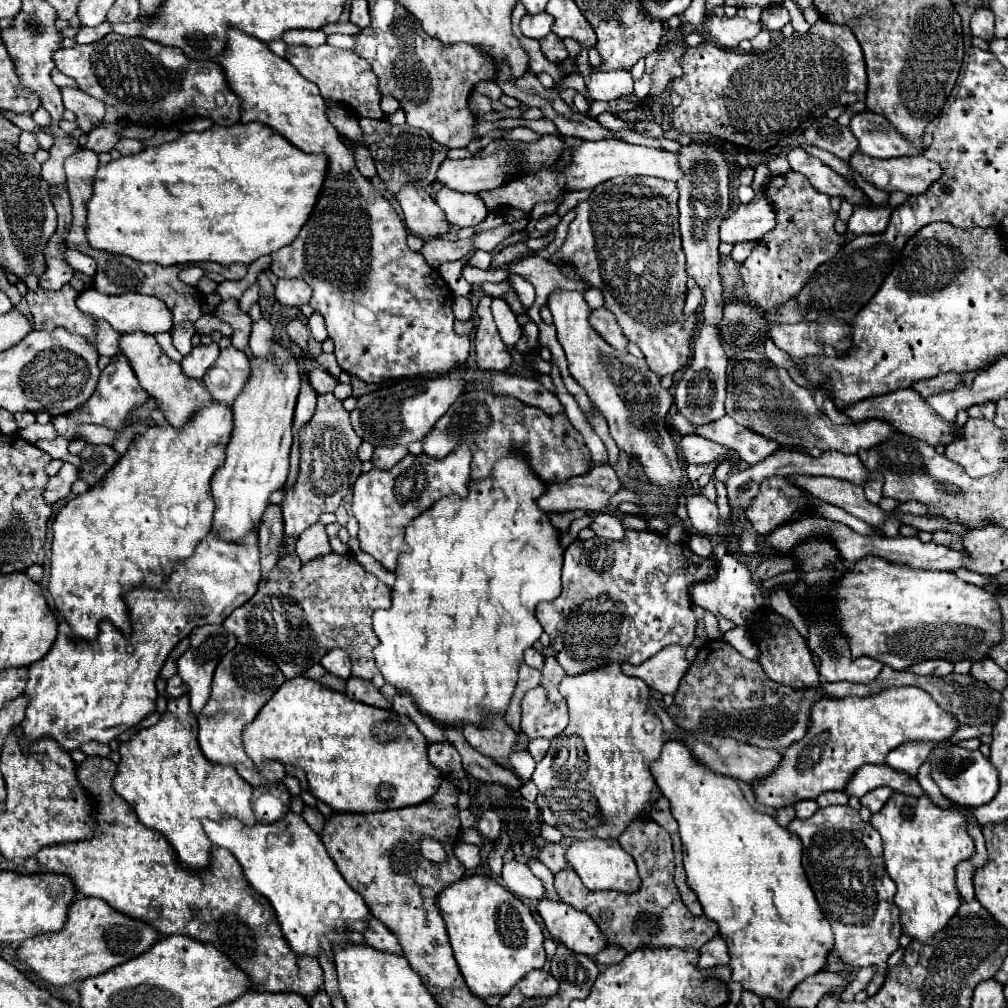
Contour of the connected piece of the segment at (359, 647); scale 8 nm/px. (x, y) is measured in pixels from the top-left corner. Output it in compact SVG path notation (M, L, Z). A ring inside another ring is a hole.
M329 553L311 559L307 565L301 567L299 573L285 575L279 569L273 569L269 573L269 581L261 581L257 593L245 605L235 609L223 621L223 627L229 629L229 633L233 633L241 645L255 647L263 655L273 659L287 679L305 673L311 665L317 665L327 651L335 647L349 651L353 661L351 669L353 677L373 679L373 675L377 673L373 649L377 647L379 641L371 629L371 615L375 609L387 609L389 603L391 603L391 589L381 581L377 581L371 573L367 573L351 553L345 555Z

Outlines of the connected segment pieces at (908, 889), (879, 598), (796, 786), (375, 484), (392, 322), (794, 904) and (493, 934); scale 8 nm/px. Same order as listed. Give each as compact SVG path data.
M893 793L893 797L883 805L883 809L871 817L871 825L873 829L879 831L883 839L885 867L897 885L895 905L899 907L899 921L903 933L921 943L933 941L935 933L945 929L945 925L953 919L953 915L961 907L961 895L957 893L955 885L955 867L975 853L973 839L967 833L967 819L959 811L941 809L933 805L931 799L925 795L908 797L901 793Z
M865 557L849 569L849 573L839 581L835 589L837 619L845 635L849 637L853 657L873 657L883 665L897 671L909 669L917 661L925 659L945 659L949 663L957 661L983 661L993 645L999 645L1001 633L1001 607L997 605L997 593L989 593L985 587L977 587L961 581L955 573L915 569L909 565L897 565L881 557Z
M889 687L871 697L845 697L845 699L823 697L821 701L813 705L811 713L813 713L813 719L811 719L807 735L785 749L781 767L773 771L769 777L763 777L751 783L759 803L779 809L779 807L787 807L803 799L817 799L825 791L843 791L845 783L861 765L885 763L887 753L899 747L901 743L909 743L909 741L925 741L925 743L935 743L935 745L947 743L953 737L953 733L957 733L959 729L957 717L953 717L951 713L945 713L933 701L933 697L929 697L929 693L917 687Z
M457 447L453 453L449 453L449 457L441 459L441 461L431 459L423 453L421 455L407 455L405 459L401 459L389 471L371 469L369 473L361 473L361 477L353 485L353 515L359 521L357 539L361 543L361 549L365 553L373 555L381 565L385 565L387 571L395 571L397 557L403 549L403 533L405 533L405 527L409 525L409 521L413 521L417 515L431 509L445 495L467 497L467 493L469 493L469 487L467 487L467 483L469 483L469 465L471 465L469 447Z
M231 29L227 49L223 57L215 61L223 67L231 89L243 99L241 123L261 121L279 131L297 149L305 153L323 153L327 157L327 175L311 217L291 245L271 253L273 263L269 269L279 279L303 279L313 289L311 307L325 319L341 369L367 383L381 383L413 375L447 375L455 371L457 365L465 363L471 339L469 335L457 335L453 331L453 293L439 271L433 269L421 253L407 247L409 231L403 219L397 215L393 203L373 187L371 179L359 173L351 151L327 119L325 99L317 85L301 77L287 59L271 53L263 41L249 37L239 29Z
M667 739L661 755L651 763L651 773L661 793L669 799L671 813L679 823L687 885L699 897L705 917L719 925L719 935L729 943L733 981L739 981L743 989L761 997L785 1001L797 983L815 975L825 965L827 953L833 947L833 931L817 905L801 865L801 839L777 825L773 817L755 811L745 801L737 781L713 773L707 765L695 761L683 741Z
M463 877L441 891L437 905L445 919L459 971L477 997L505 997L529 971L543 969L545 949L541 925L535 921L529 907L493 881L493 877Z

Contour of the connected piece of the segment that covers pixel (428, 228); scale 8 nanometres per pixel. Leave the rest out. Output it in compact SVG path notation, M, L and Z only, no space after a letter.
M405 185L395 197L403 209L405 223L415 235L433 237L449 231L449 223L443 217L439 205L431 199L427 189L417 189L415 185Z

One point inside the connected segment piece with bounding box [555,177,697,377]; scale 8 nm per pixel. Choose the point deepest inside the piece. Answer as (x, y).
(640, 267)

